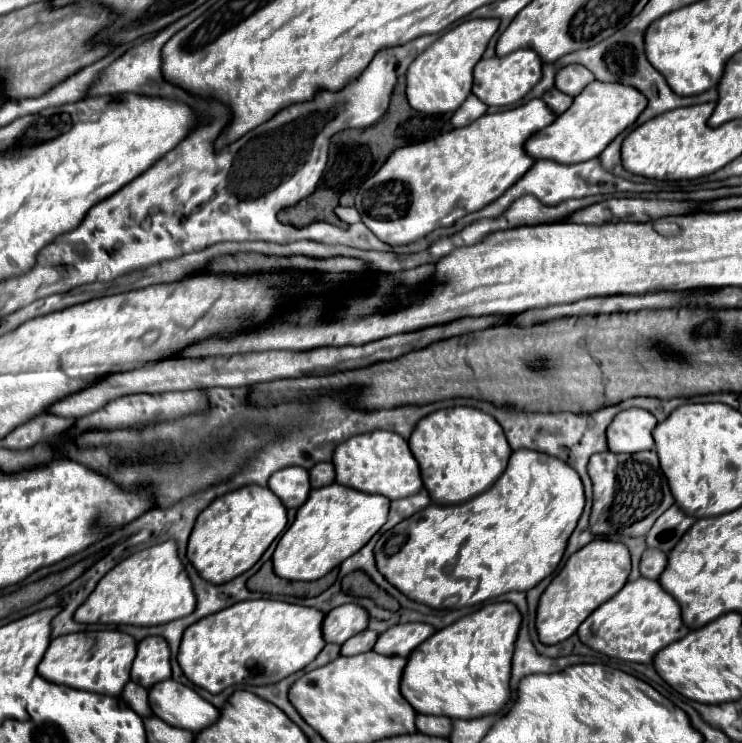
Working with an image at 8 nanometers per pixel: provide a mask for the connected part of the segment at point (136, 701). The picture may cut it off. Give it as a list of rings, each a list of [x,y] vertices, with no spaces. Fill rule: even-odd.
[[[129,682],[123,688],[121,696],[123,696],[123,700],[127,700],[127,704],[131,704],[131,708],[135,708],[135,712],[139,712],[139,716],[149,716],[151,714],[147,688],[143,688],[143,686],[135,684],[135,682]]]

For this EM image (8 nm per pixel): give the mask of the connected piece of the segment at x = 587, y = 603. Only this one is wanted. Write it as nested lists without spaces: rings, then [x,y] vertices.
[[[597,538],[587,546],[583,546],[581,550],[577,550],[539,598],[535,620],[539,640],[551,646],[573,636],[577,628],[583,624],[583,620],[595,608],[613,598],[625,586],[629,572],[631,572],[631,556],[627,546],[621,542]]]

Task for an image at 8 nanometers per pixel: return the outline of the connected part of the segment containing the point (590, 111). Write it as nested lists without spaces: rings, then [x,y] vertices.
[[[591,82],[573,98],[573,104],[553,120],[553,124],[535,132],[527,140],[525,152],[535,160],[543,158],[559,164],[579,164],[583,160],[597,158],[617,134],[637,120],[637,116],[643,112],[643,106],[647,106],[647,100],[643,100],[643,94],[635,88]]]

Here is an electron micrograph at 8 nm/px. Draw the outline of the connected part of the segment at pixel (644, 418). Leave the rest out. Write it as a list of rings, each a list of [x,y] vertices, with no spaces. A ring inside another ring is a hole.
[[[629,408],[623,410],[615,416],[613,424],[607,428],[607,444],[611,452],[641,452],[641,450],[655,450],[655,442],[653,442],[653,428],[655,428],[657,420],[655,416],[651,416],[651,412],[641,410],[641,408]]]

